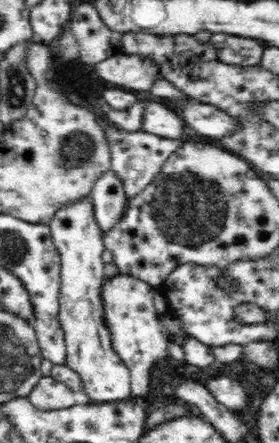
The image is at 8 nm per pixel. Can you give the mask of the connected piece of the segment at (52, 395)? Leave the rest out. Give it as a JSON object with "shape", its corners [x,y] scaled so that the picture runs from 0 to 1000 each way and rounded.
{"shape":[[[151,849],[97,896],[125,923],[154,928],[276,916],[265,885],[183,849]]]}

